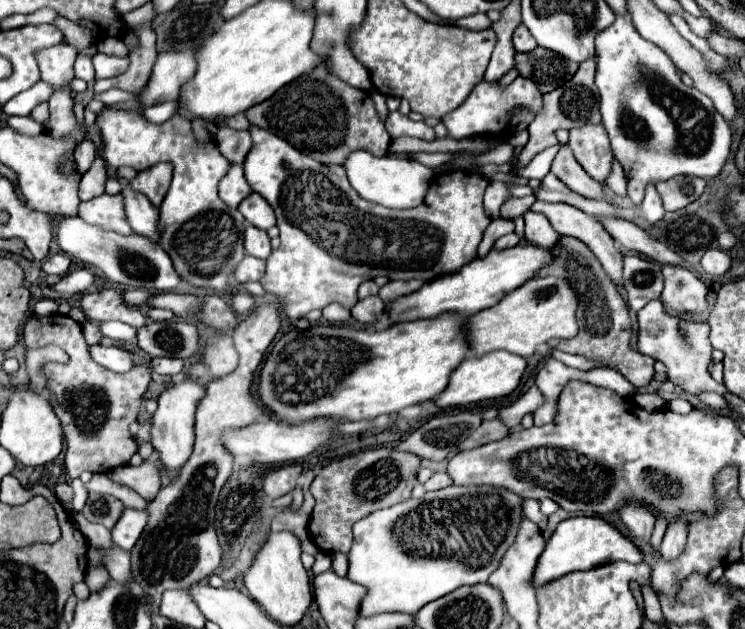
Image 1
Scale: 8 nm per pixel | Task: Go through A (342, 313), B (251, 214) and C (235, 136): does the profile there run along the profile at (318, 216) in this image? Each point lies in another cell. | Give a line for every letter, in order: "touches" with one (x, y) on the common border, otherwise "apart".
A: touches (336, 302)
B: touches (267, 203)
C: touches (251, 146)

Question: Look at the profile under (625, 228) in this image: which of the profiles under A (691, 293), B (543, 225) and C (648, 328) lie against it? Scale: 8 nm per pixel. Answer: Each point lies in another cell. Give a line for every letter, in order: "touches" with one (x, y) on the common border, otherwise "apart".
A: touches (671, 265)
B: apart
C: apart

